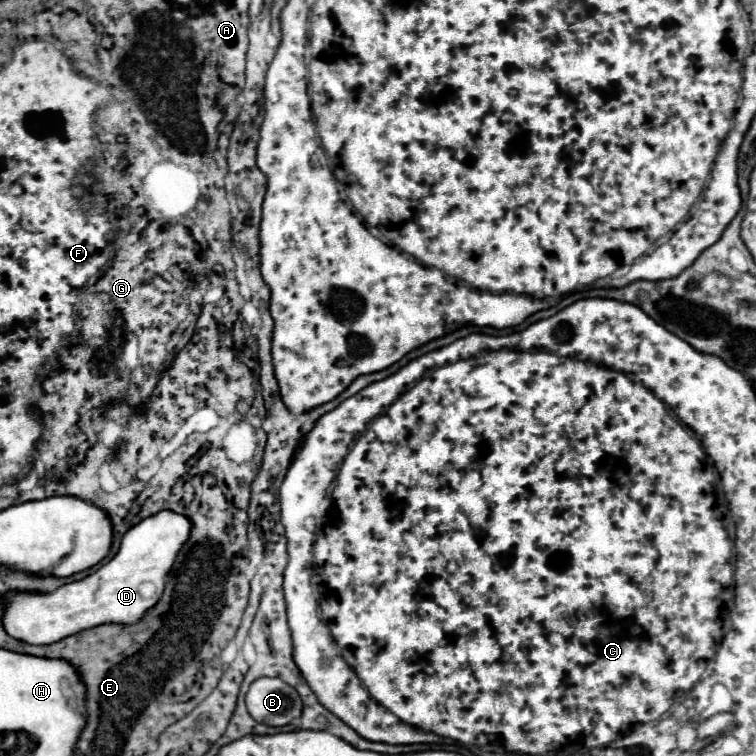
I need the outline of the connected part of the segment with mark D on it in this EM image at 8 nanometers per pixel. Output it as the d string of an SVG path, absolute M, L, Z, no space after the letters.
M161 511L143 519L123 537L117 555L95 573L65 583L41 595L5 595L5 633L29 645L47 645L103 623L137 623L151 609L165 587L167 573L189 537L191 523L173 511Z

